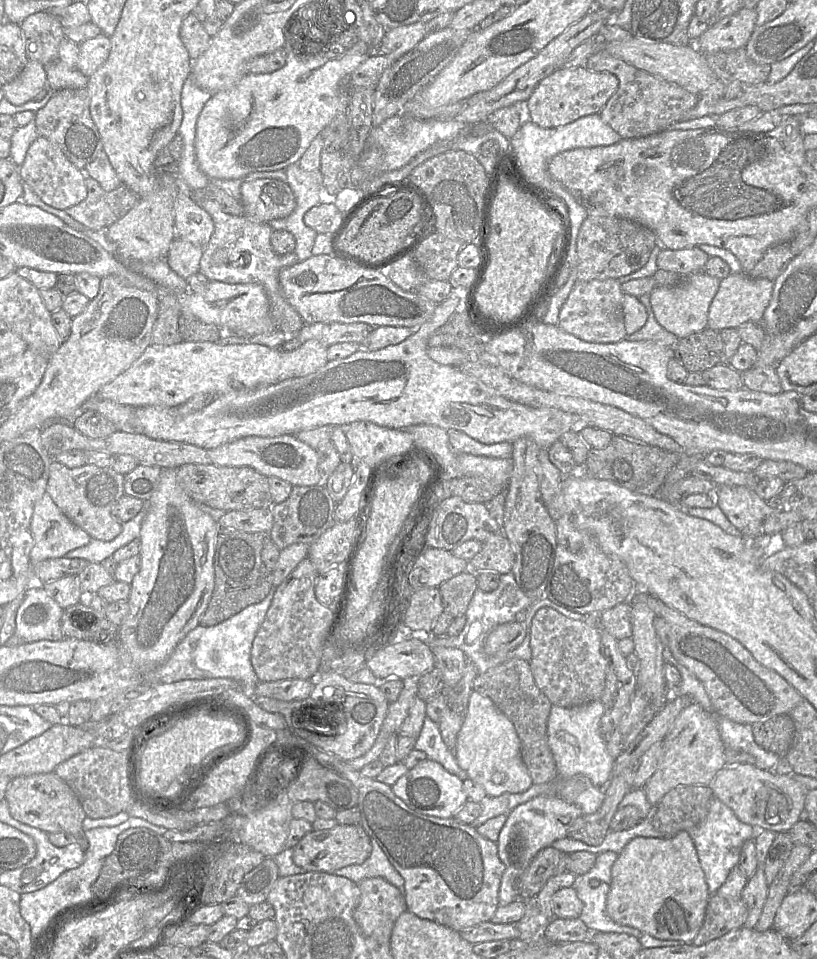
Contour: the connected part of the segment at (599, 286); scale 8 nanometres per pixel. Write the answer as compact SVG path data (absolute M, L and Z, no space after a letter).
M616 278L577 281L560 310L557 326L586 342L619 342L627 336L622 310L623 296L621 283Z

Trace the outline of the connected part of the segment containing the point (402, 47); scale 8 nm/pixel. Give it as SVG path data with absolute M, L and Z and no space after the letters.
M417 22L386 30L379 53L398 60L412 50L427 34L426 23Z

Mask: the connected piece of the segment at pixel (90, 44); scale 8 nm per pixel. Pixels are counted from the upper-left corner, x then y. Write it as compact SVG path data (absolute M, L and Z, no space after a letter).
M100 34L79 44L76 68L87 78L108 58L111 49L110 37Z

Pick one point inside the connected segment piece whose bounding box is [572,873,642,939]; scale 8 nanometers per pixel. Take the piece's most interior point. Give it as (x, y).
(593, 914)

